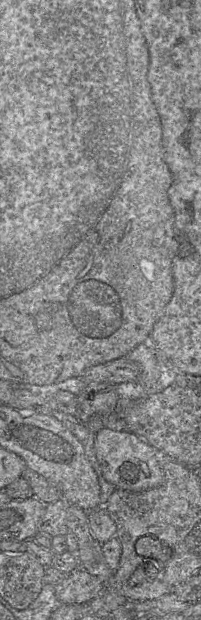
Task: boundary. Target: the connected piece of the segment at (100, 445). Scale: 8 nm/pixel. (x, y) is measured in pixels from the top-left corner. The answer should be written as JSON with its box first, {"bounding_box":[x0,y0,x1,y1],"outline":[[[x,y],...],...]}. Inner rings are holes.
{"bounding_box":[94,427,164,492],"outline":[[[107,427],[101,429],[94,436],[94,450],[102,476],[116,489],[140,492],[158,487],[164,480],[164,473],[157,461],[158,450],[129,431],[112,430]]]}

